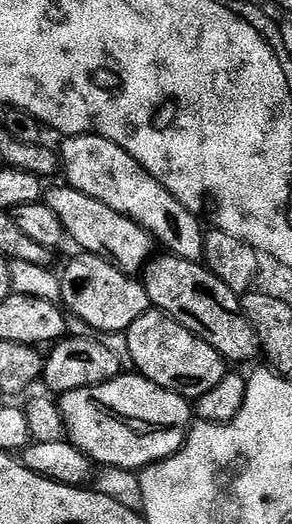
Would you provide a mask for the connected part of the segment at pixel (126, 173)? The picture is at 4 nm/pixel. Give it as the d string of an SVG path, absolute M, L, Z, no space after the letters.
M71 135L62 143L65 144L59 147L59 167L63 175L65 171L64 182L68 186L79 189L79 193L87 193L87 197L95 197L95 201L103 201L107 209L115 209L115 213L123 213L123 217L135 221L160 246L162 243L165 246L162 248L168 254L178 255L192 263L201 263L204 260L206 228L201 227L202 220L188 211L159 181L155 181L155 177L151 177L151 173L147 173L143 165L139 165L139 161L131 157L131 153L119 149L119 145L107 141L102 135Z

